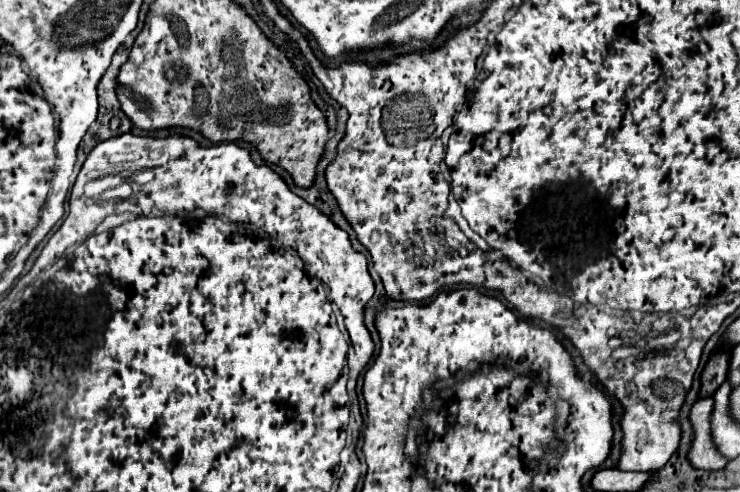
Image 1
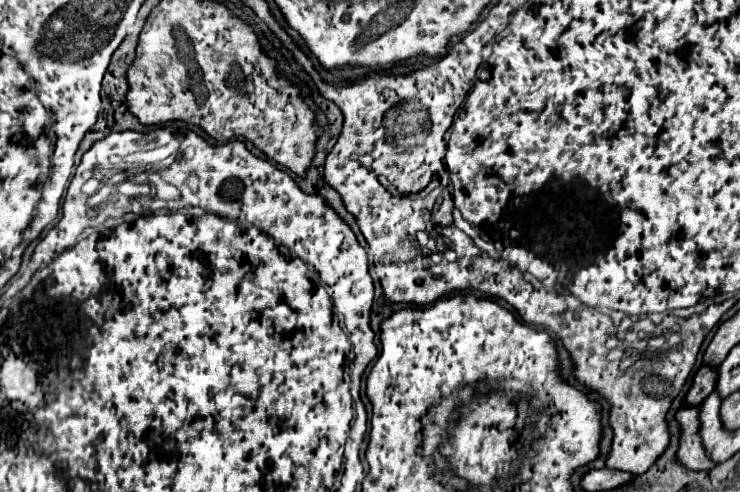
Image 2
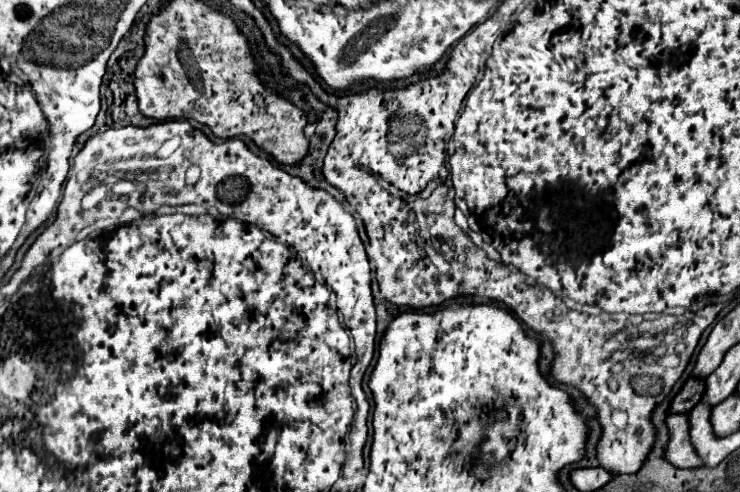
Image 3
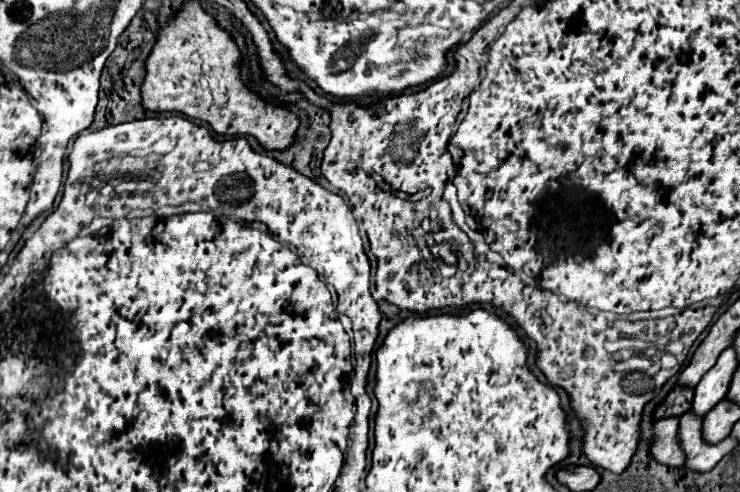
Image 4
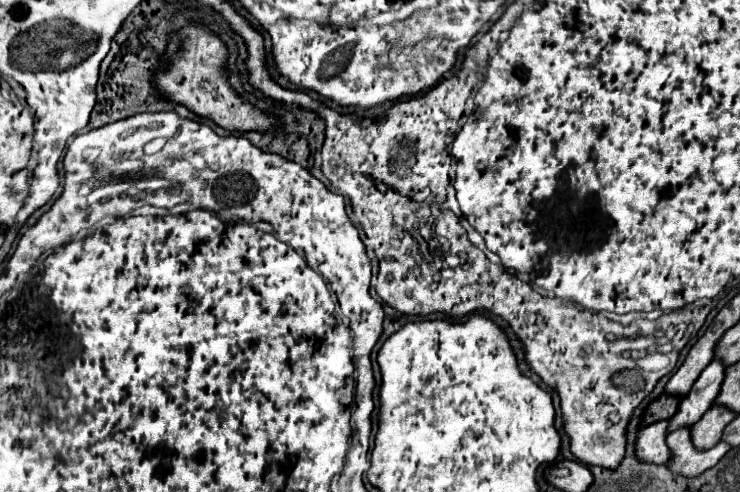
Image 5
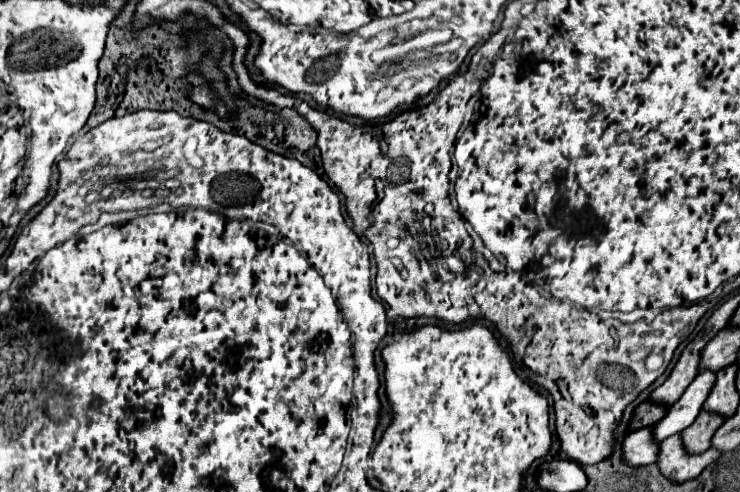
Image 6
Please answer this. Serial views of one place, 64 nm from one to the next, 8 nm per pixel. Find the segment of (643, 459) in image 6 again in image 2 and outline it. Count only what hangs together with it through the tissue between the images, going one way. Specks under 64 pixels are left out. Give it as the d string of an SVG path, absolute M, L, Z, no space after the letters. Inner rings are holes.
M682 408L676 422L680 426L676 460L690 470L710 470L714 464L708 460L698 436L698 408Z

